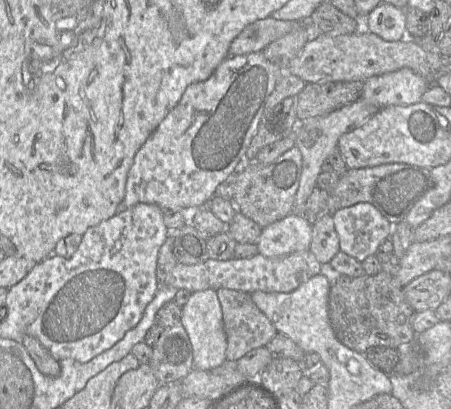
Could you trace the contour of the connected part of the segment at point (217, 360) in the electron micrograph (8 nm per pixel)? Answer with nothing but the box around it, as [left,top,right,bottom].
[181,290,227,369]

